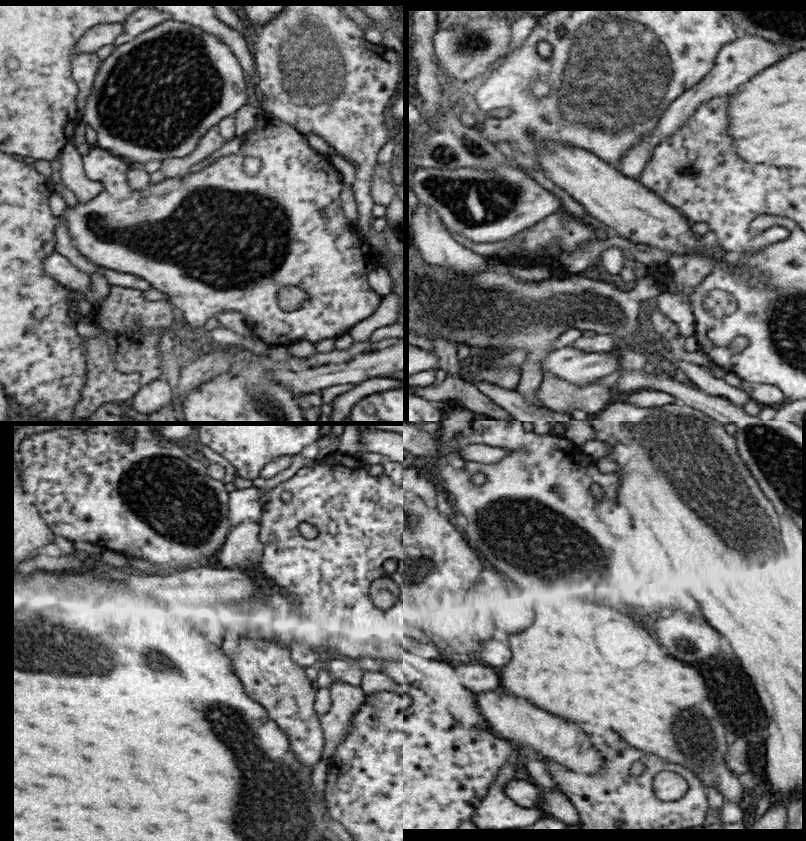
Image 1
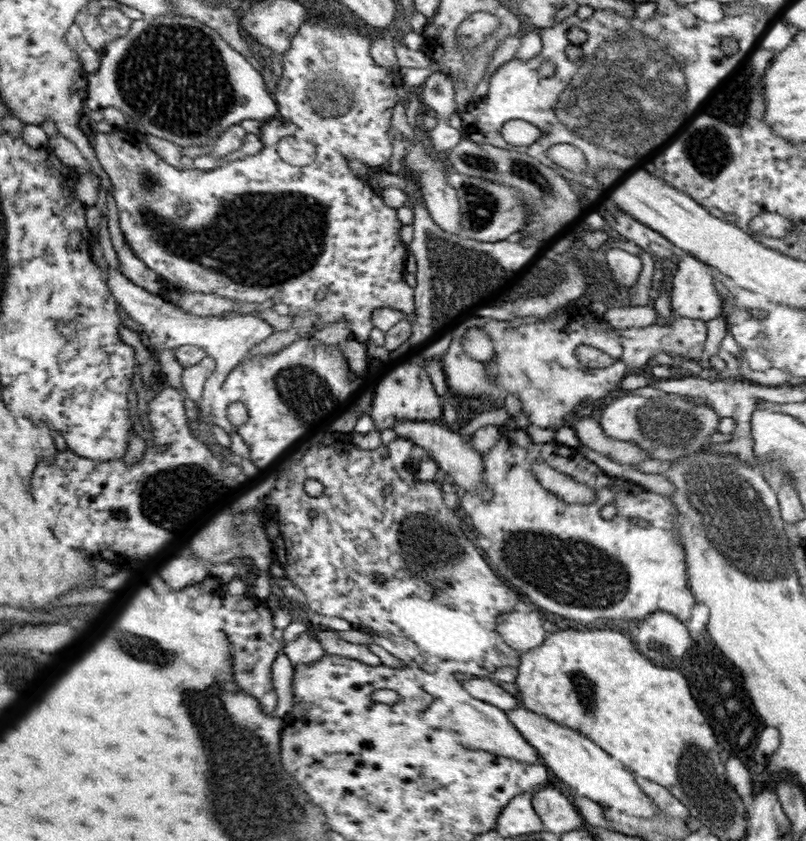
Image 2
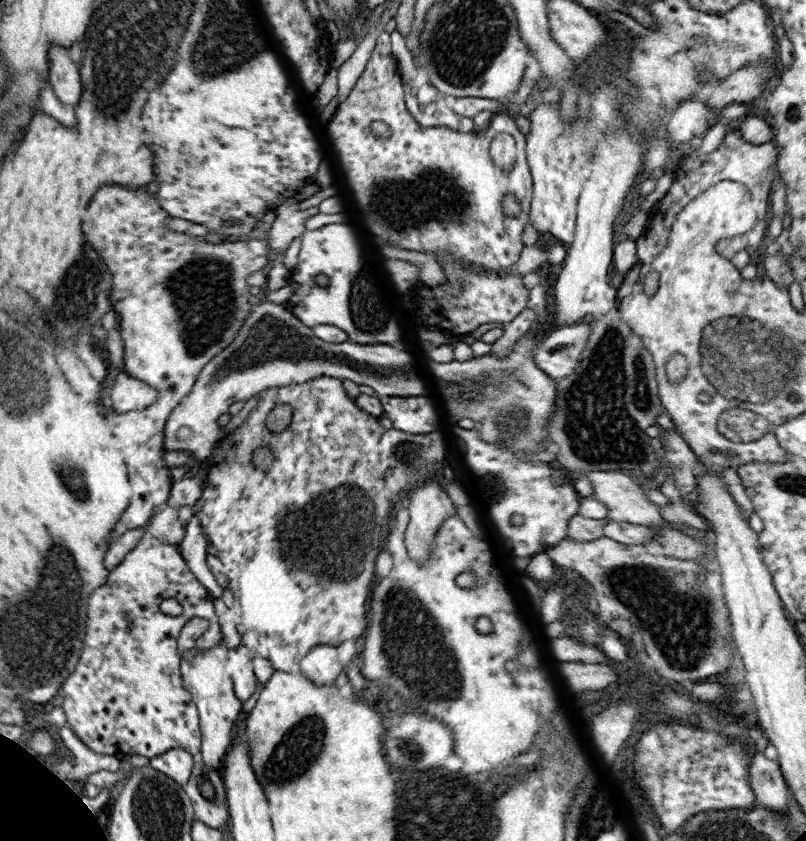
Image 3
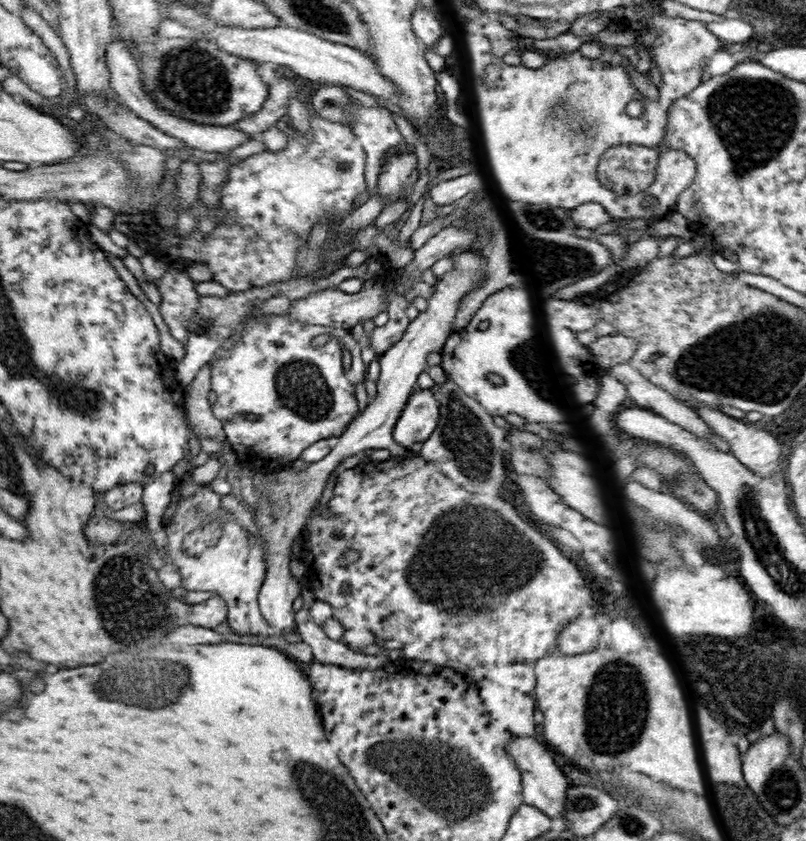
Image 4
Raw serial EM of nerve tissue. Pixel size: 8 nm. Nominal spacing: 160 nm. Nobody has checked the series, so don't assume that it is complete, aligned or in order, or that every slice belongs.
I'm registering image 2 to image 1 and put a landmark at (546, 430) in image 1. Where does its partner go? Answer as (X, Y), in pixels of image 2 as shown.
(555, 436)

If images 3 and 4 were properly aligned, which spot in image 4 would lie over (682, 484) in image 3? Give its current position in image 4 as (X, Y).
(639, 262)

